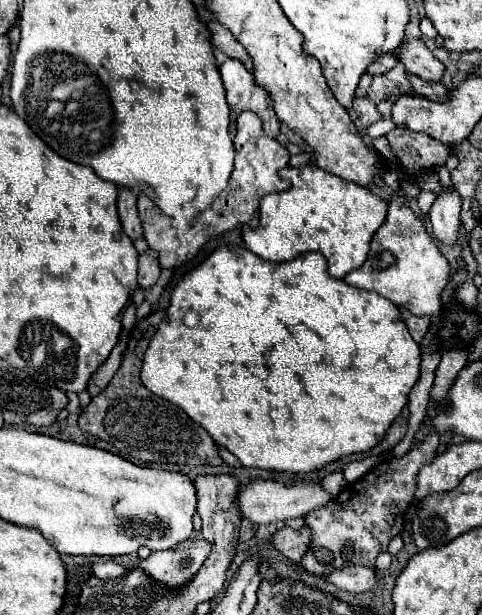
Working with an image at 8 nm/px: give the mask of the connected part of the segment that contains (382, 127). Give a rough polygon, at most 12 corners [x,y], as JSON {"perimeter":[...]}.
{"perimeter":[[381,118],[367,128],[369,138],[385,136],[395,128],[391,118]]}

